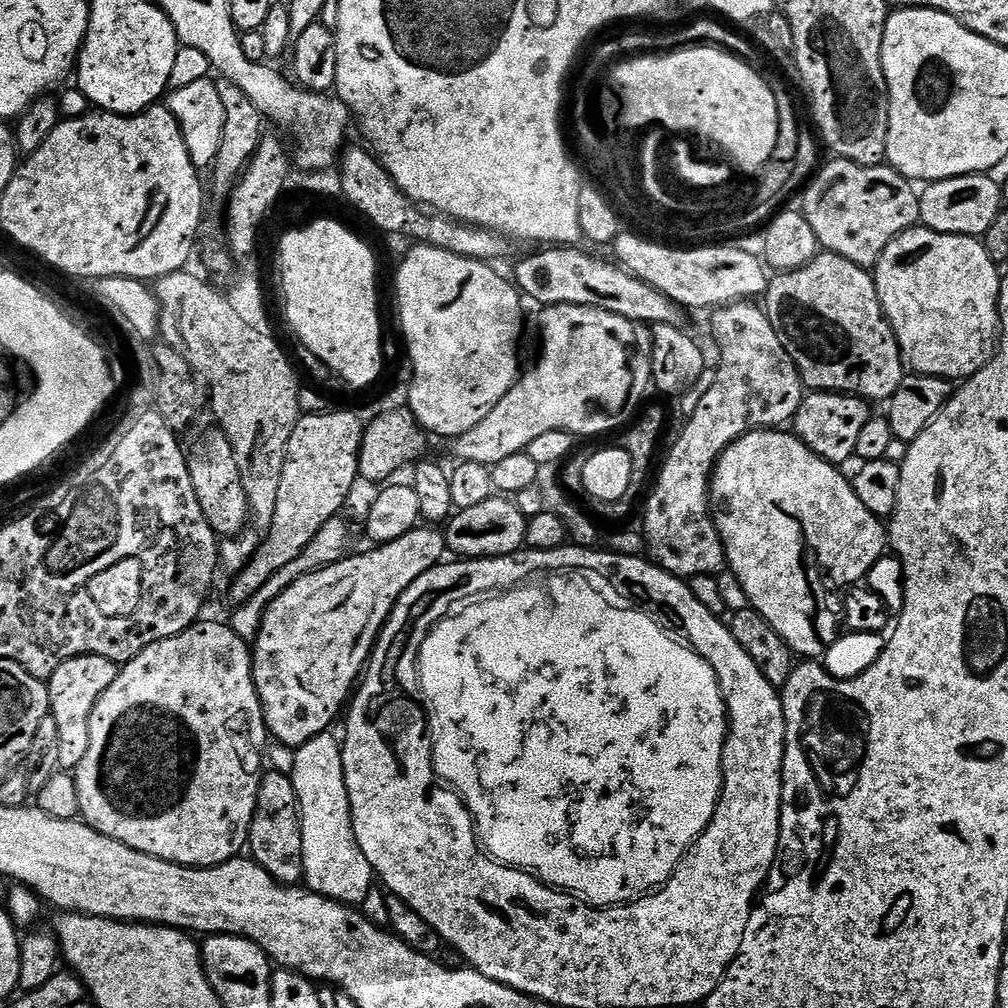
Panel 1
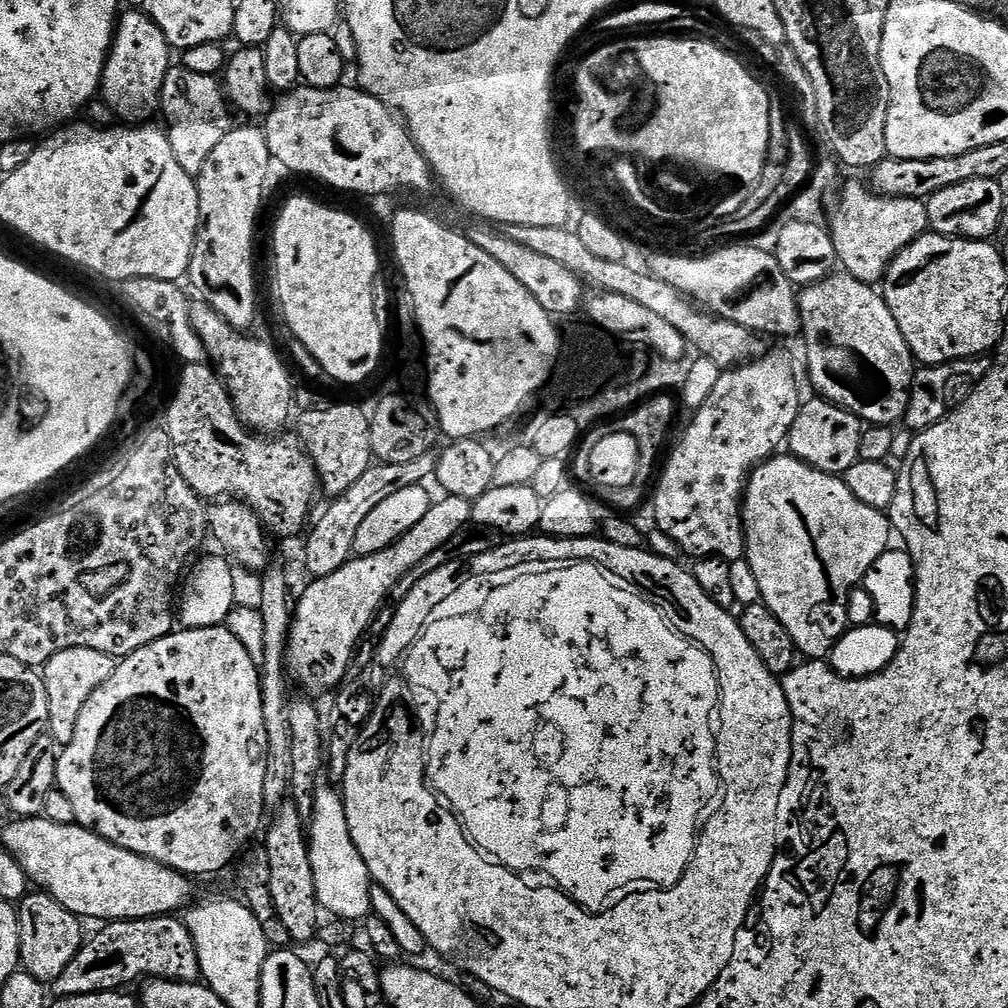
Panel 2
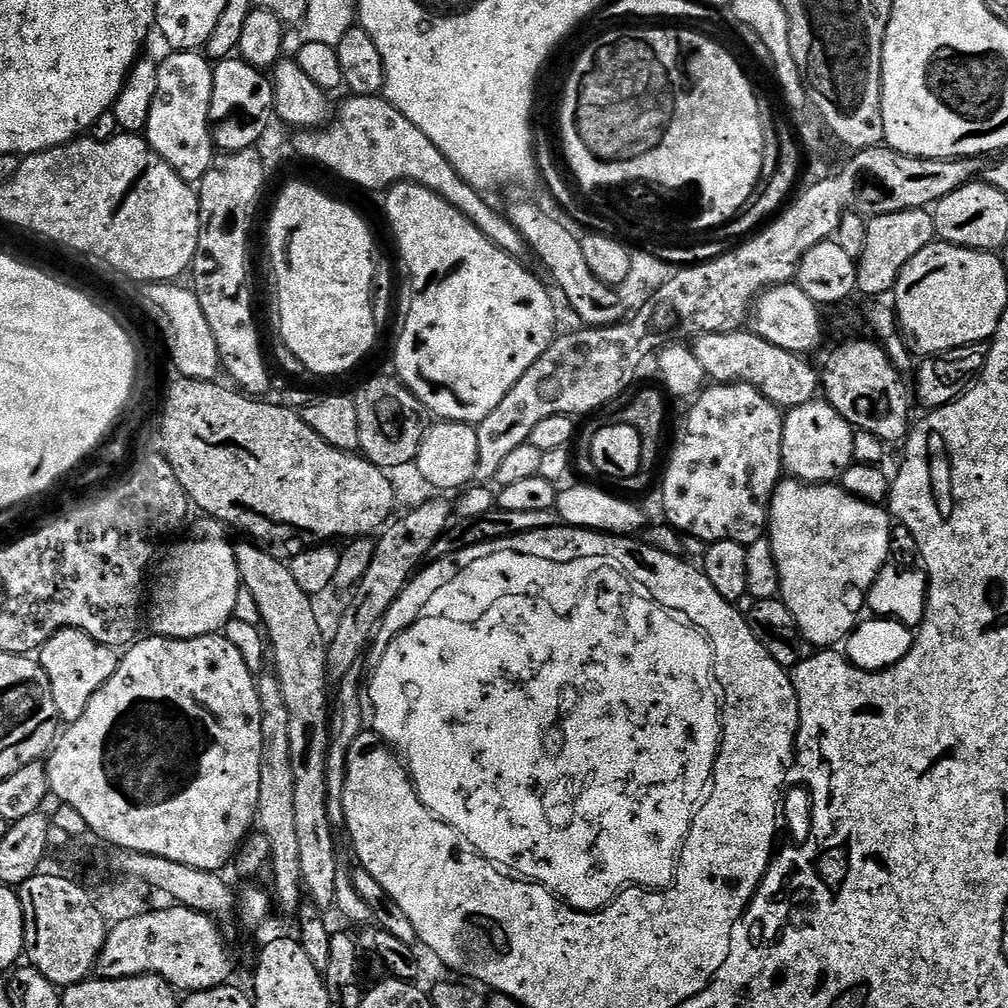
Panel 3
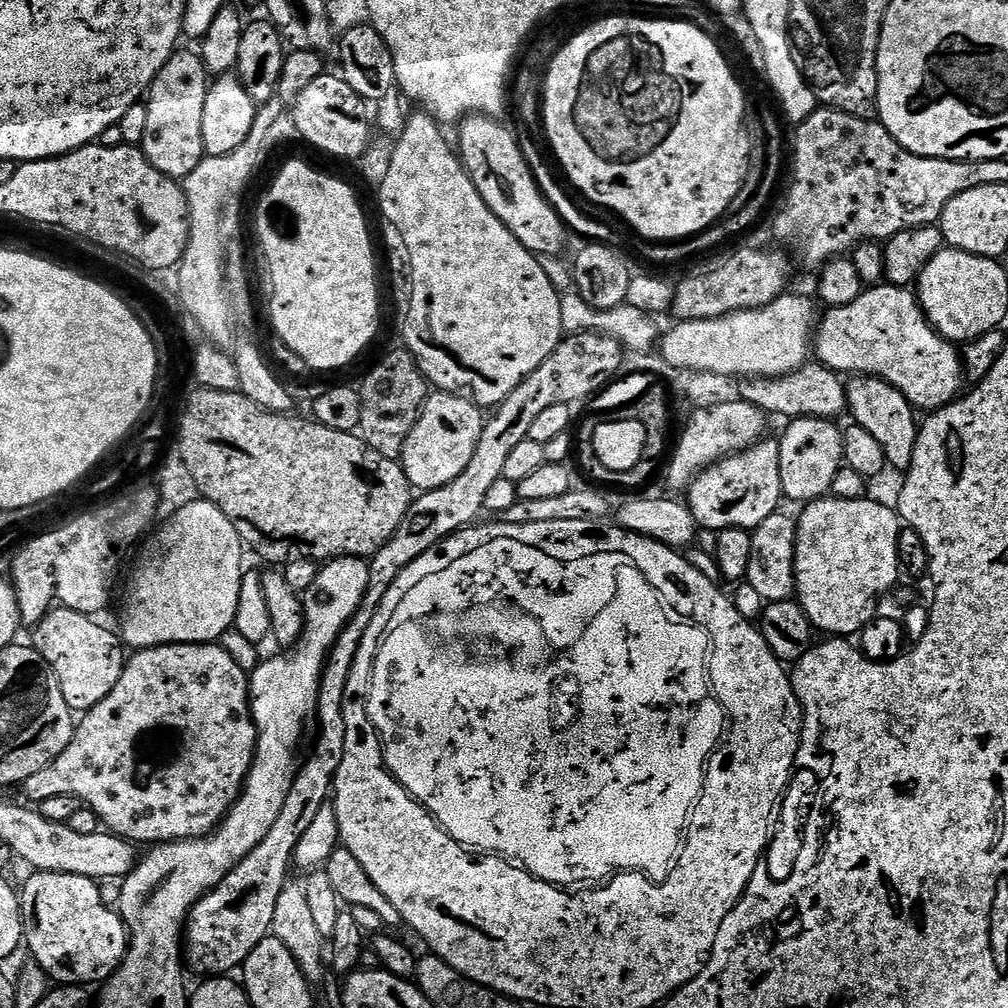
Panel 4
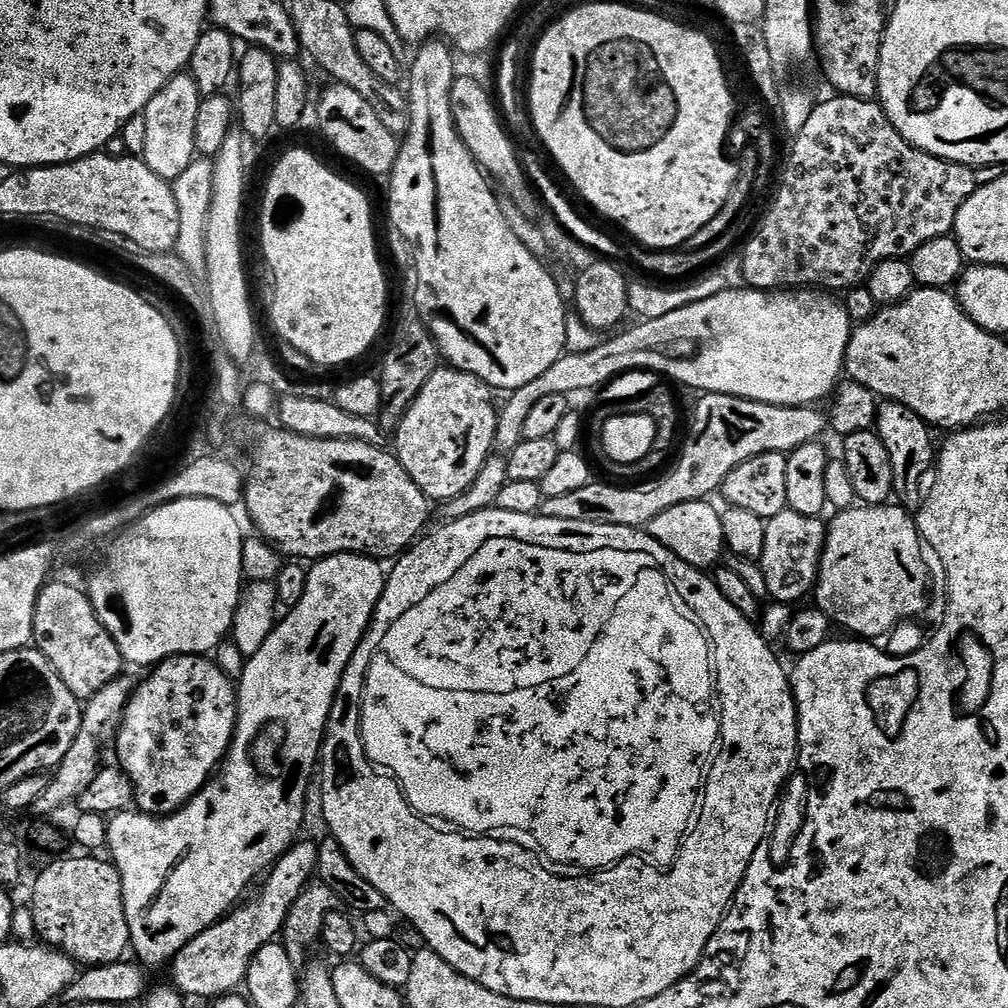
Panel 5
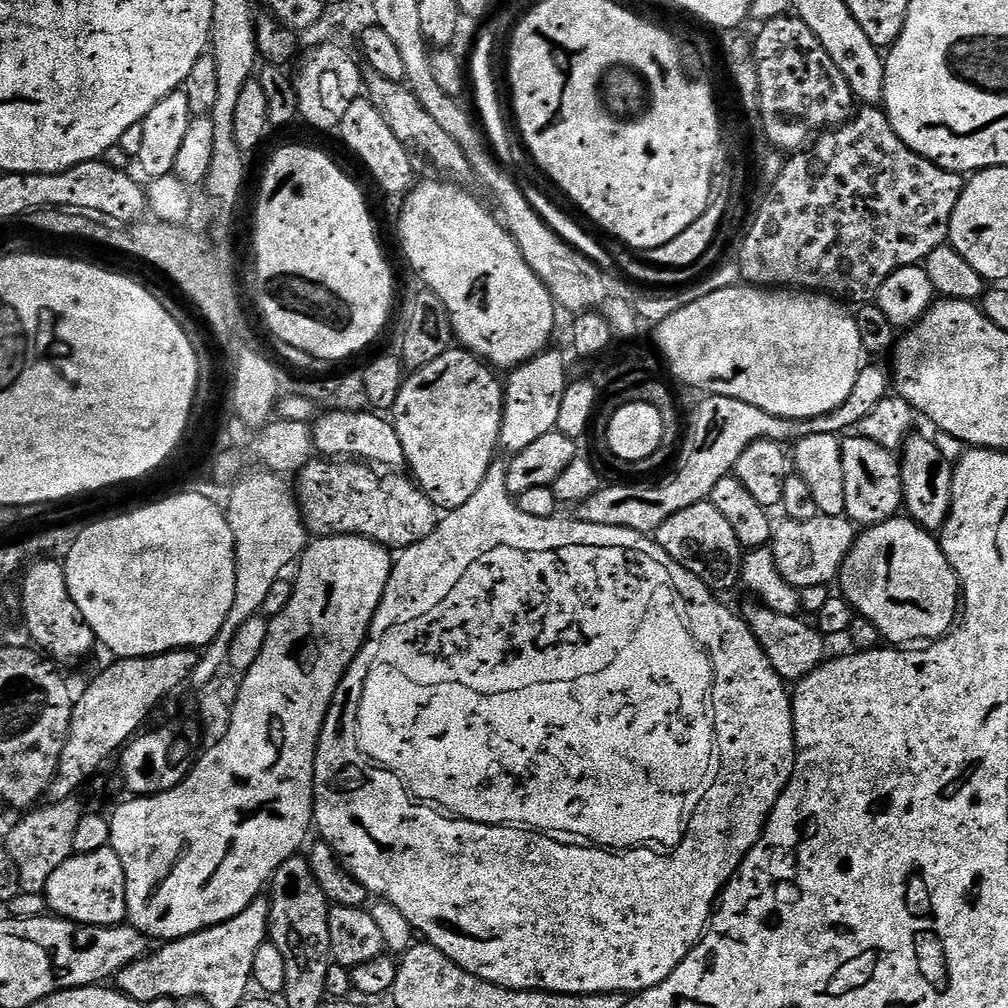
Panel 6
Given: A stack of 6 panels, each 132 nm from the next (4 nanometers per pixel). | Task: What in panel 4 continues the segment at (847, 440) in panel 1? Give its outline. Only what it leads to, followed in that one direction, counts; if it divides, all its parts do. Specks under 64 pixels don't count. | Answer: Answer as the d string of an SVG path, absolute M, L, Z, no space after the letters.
M802 418L787 425L780 441L780 481L782 493L792 500L807 502L823 500L832 490L832 483L838 470L845 467L844 434L831 420Z

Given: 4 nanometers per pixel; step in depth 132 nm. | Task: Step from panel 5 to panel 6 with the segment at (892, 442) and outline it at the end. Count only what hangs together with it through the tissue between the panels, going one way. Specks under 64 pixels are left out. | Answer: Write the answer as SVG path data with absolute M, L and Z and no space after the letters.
M909 435L899 453L900 473L902 474L902 490L904 491L903 507L908 508L907 515L918 526L927 532L939 533L944 527L952 505L952 469L944 452L928 436Z

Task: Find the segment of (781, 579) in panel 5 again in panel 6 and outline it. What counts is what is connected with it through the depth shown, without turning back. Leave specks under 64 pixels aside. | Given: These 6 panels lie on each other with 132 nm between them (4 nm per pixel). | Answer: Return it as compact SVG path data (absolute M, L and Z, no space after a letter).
M815 516L809 522L785 519L773 529L770 545L784 580L797 590L832 583L839 577L853 542L858 535L855 525L844 516Z

